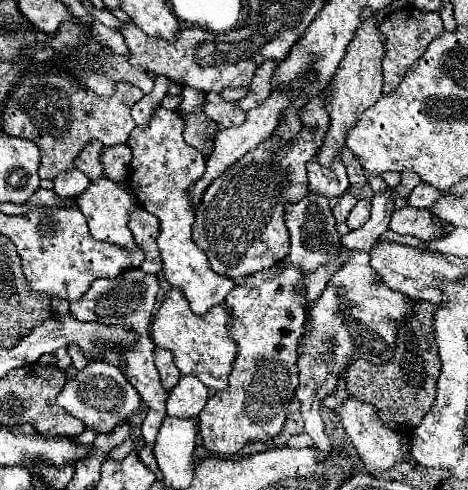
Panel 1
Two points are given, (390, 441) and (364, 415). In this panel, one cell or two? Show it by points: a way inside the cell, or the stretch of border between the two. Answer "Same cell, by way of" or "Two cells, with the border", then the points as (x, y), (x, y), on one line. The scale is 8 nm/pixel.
Same cell, by way of (376, 430)

